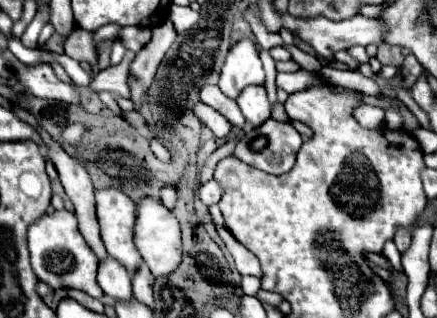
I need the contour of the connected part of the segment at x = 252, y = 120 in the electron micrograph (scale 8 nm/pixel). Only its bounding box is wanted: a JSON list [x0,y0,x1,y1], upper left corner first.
[237,85,271,127]

